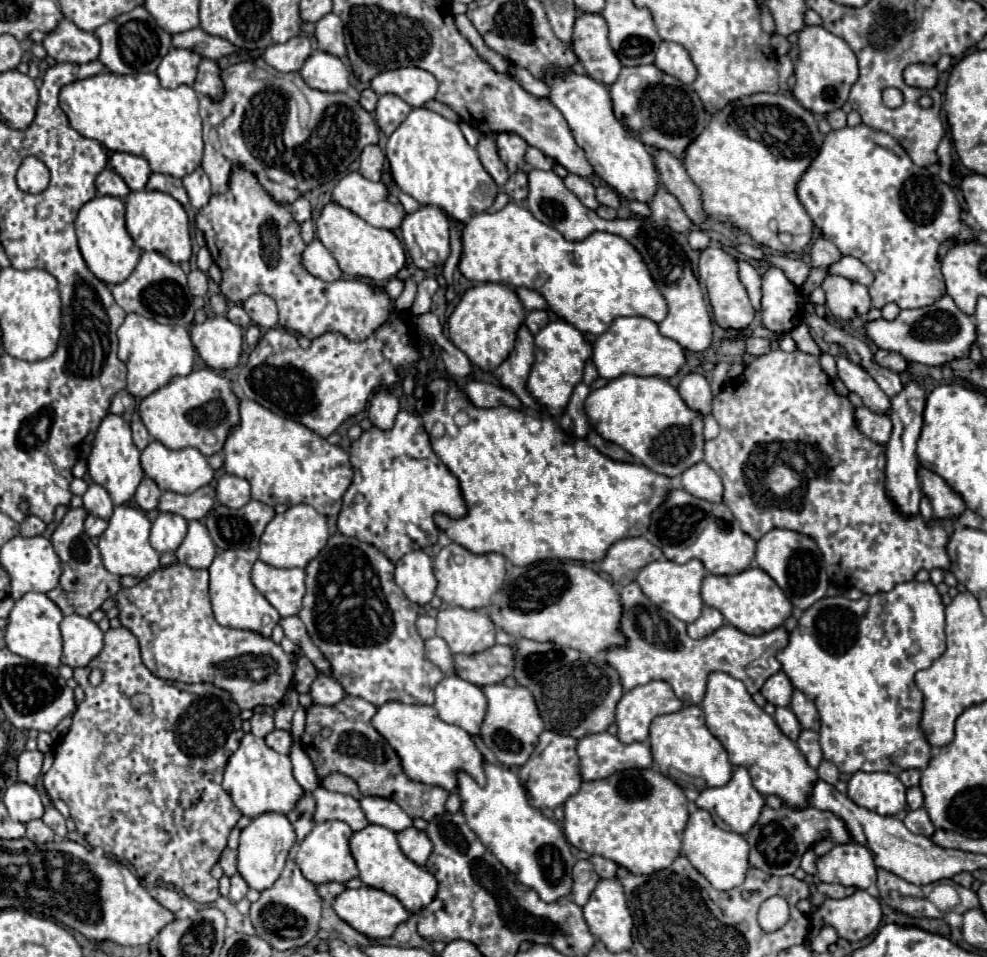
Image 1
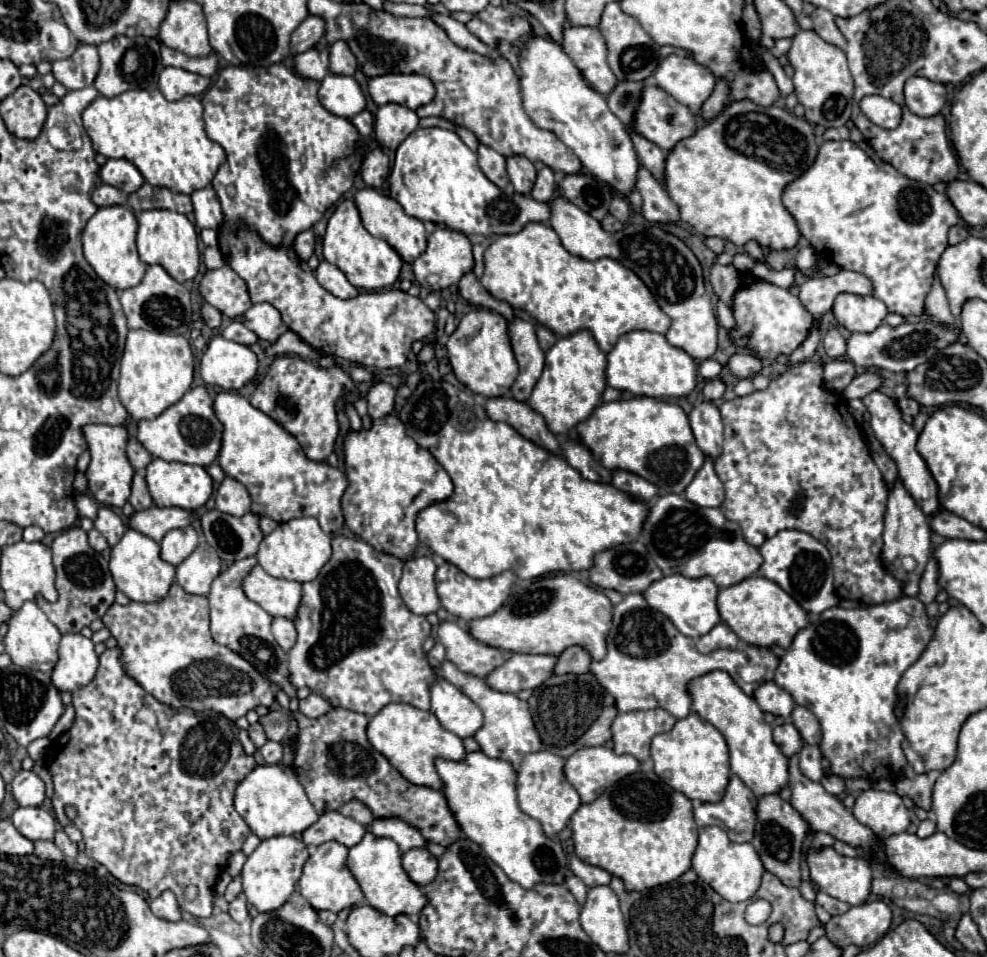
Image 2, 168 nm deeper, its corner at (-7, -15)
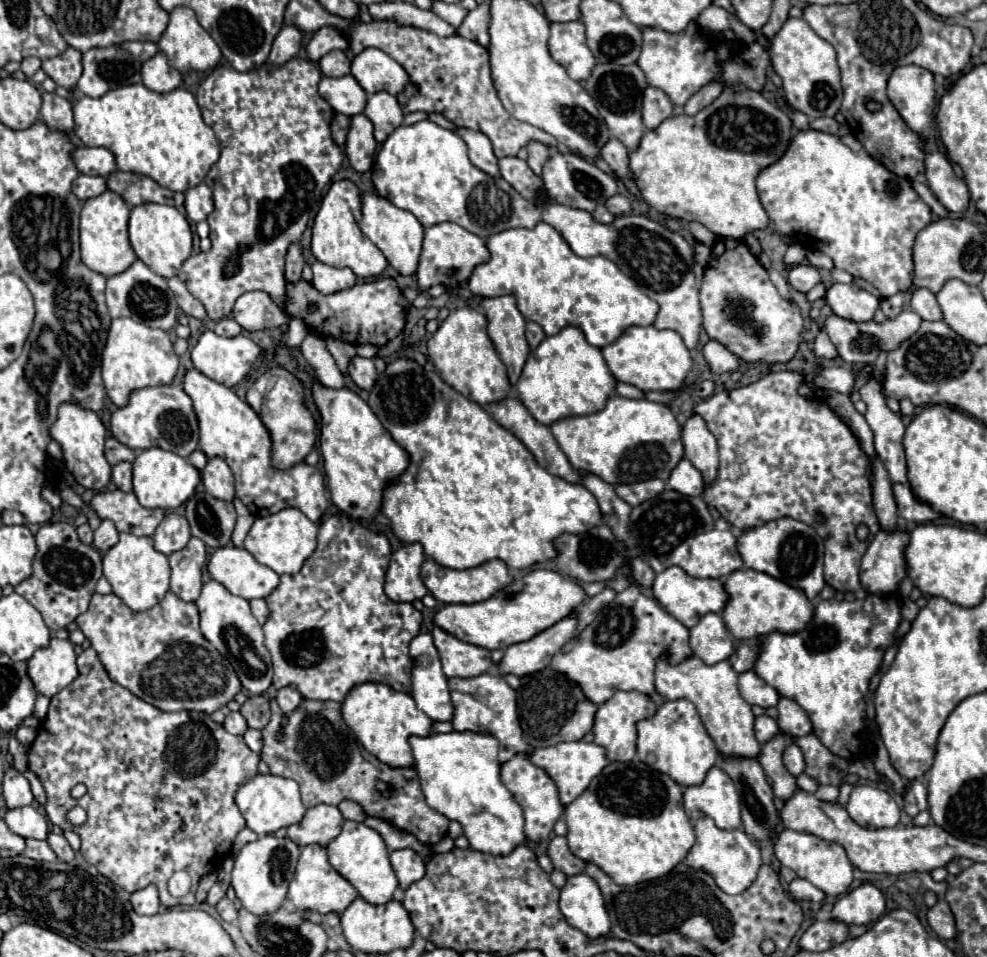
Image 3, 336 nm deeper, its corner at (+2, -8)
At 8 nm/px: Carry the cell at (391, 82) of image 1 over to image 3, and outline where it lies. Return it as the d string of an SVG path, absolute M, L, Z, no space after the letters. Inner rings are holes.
M367 48L355 56L351 74L367 94L389 92L399 96L405 90L405 84L409 84L409 74L405 68L401 68L401 64L377 48Z

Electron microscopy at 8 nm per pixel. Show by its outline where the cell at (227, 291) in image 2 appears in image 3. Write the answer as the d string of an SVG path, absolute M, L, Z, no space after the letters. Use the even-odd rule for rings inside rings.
M293 58L283 66L265 62L261 68L253 68L249 72L237 72L231 66L221 64L199 84L197 104L205 124L213 128L221 146L221 156L205 178L215 200L215 210L207 218L213 246L209 252L189 256L177 276L185 282L189 292L203 302L211 320L229 316L235 300L251 290L267 292L279 308L285 304L283 268L287 248L289 244L299 242L311 214L321 204L325 188L331 184L333 174L343 162L343 150L331 138L331 120L335 112L317 92L321 76L317 62ZM235 198L247 200L249 210L245 214L237 214L233 210Z

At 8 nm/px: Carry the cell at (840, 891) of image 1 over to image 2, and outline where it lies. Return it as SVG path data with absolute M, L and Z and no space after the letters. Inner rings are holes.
M822 891L816 893L816 903L822 905L830 915L842 915L842 913L846 913L850 909L848 903L842 903L842 901L838 901L838 899L822 893Z

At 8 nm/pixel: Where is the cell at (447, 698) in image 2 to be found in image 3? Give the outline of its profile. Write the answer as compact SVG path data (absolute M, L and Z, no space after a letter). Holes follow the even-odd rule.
M419 634L411 642L413 658L413 684L411 696L421 712L433 722L451 722L453 702L447 688L447 676L441 670L439 654L431 634Z

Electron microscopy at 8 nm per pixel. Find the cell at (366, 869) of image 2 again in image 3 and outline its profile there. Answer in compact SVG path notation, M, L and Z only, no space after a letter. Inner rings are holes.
M347 820L343 824L341 834L327 844L329 864L345 878L349 880L361 898L365 898L369 904L387 904L395 890L399 888L397 876L393 872L393 866L389 862L389 850L385 848L385 842L373 828L365 826L363 822L351 822Z

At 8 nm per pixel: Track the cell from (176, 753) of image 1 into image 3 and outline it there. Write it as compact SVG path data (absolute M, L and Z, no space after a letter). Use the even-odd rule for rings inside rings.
M87 648L79 654L77 658L77 666L79 666L79 676L67 686L63 688L57 696L51 698L51 706L49 706L49 712L45 716L45 720L41 722L39 726L39 734L35 738L35 742L31 744L29 748L29 770L37 774L37 778L41 780L43 788L47 790L47 802L45 802L45 812L49 816L49 820L65 830L71 830L75 834L79 834L81 838L81 854L83 858L89 862L89 864L95 864L97 870L107 878L111 880L113 884L117 884L119 888L123 888L125 892L137 892L141 888L145 888L147 884L157 884L159 888L159 898L161 898L161 904L165 908L173 908L173 906L193 906L195 904L195 890L197 890L197 882L209 874L211 870L219 868L219 862L225 860L225 856L231 852L231 846L233 846L233 840L237 836L239 830L245 828L245 818L241 816L237 804L233 802L233 794L235 790L249 778L253 778L257 774L257 764L259 764L259 754L255 754L253 750L249 750L249 746L245 744L243 736L233 736L229 732L225 732L225 728L217 722L213 722L209 718L209 714L203 714L203 712L187 712L187 710L181 710L181 712L161 712L159 708L153 708L151 704L147 704L145 700L141 700L139 696L133 696L133 692L129 692L127 688L121 688L121 684L113 682L109 678L109 674L105 672L97 652L93 648ZM75 784L85 784L87 786L87 794L81 798L81 800L75 800L69 796L71 788ZM75 806L81 806L85 812L87 812L87 822L83 826L73 826L69 820L67 820L67 812ZM175 870L187 870L193 878L193 888L191 888L191 894L185 896L185 898L173 898L169 892L167 892L167 880L171 878L171 874Z

